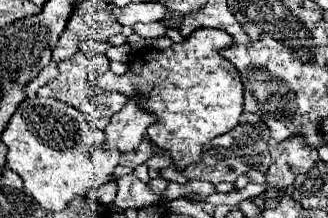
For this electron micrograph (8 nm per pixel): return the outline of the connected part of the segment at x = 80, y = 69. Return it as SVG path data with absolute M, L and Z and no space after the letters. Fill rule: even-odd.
M86 54L76 58L78 62L70 64L58 64L58 76L38 88L38 96L50 96L58 98L60 102L66 102L82 112L92 112L94 106L88 106L88 94L94 96L94 86L90 84L90 68L86 66ZM84 58L84 62L82 62Z

